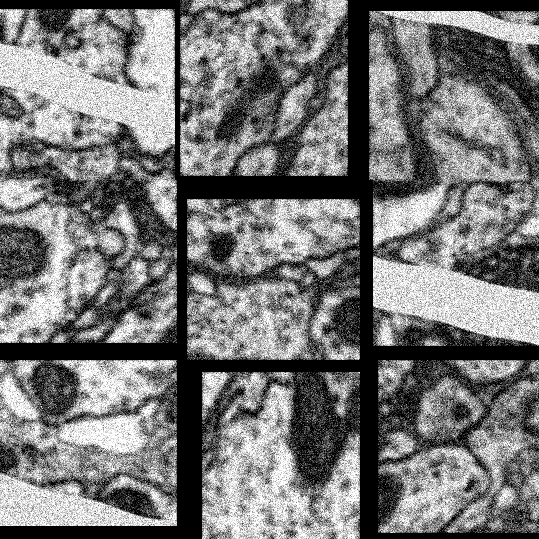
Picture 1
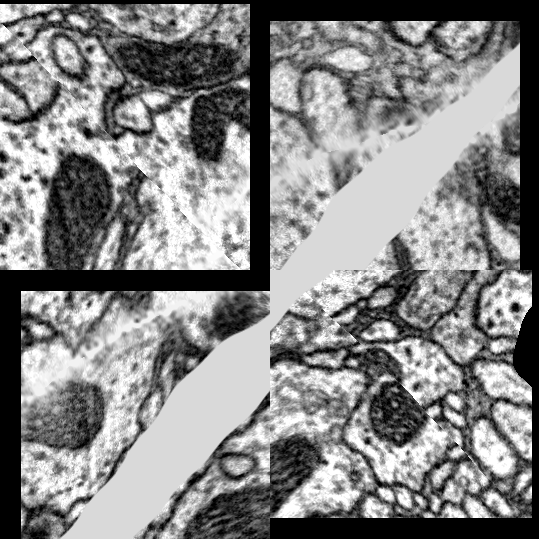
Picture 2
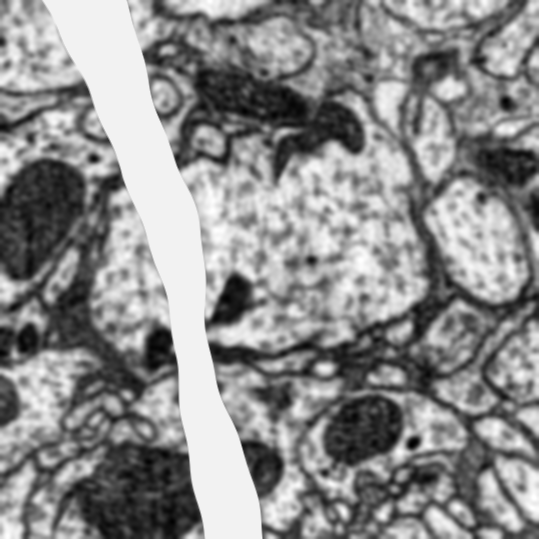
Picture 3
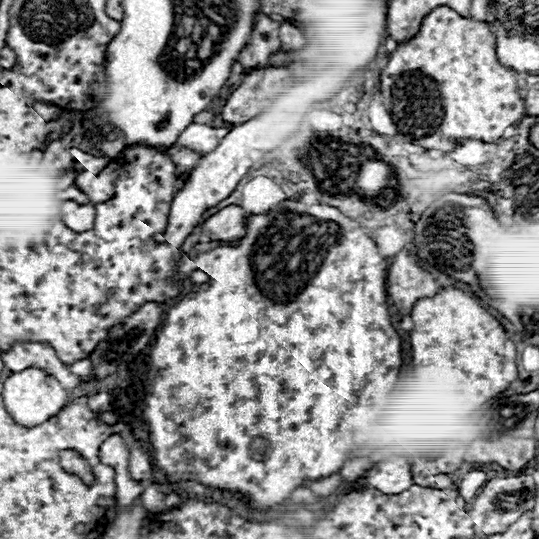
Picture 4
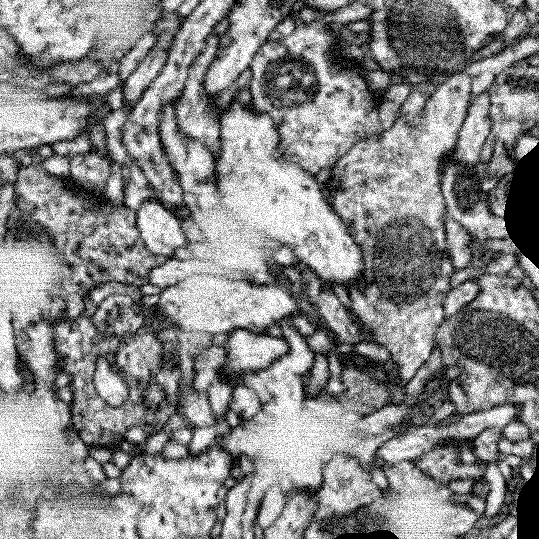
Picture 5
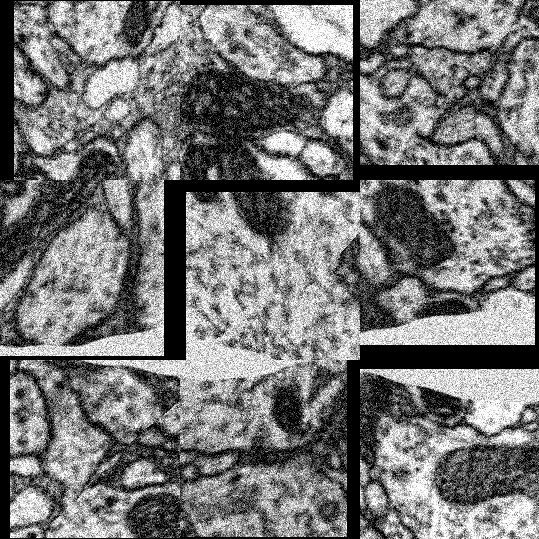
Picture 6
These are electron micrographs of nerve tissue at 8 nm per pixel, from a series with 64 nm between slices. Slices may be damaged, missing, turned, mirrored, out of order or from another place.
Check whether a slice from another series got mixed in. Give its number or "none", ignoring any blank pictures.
5

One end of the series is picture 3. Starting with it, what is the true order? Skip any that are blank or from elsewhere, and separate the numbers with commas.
3, 2, 6, 1, 4

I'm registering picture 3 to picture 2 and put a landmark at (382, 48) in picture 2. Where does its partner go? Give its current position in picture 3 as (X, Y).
(482, 79)

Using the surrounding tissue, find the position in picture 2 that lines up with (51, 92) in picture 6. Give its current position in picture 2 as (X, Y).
(435, 44)

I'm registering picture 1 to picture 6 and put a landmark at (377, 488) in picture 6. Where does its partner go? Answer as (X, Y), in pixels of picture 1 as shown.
(135, 256)

